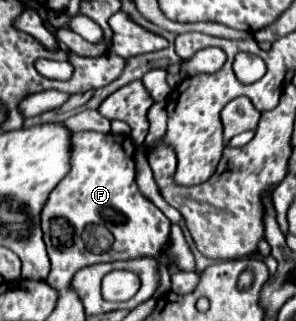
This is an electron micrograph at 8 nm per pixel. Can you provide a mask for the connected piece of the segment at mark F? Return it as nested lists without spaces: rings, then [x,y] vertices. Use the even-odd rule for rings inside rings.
[[[76,132],[72,136],[72,170],[68,176],[52,190],[48,196],[48,202],[42,210],[42,232],[44,242],[48,248],[48,256],[52,262],[52,270],[48,276],[48,286],[52,286],[56,292],[64,294],[70,290],[70,278],[86,266],[98,264],[98,262],[114,262],[114,260],[130,260],[130,258],[160,258],[160,254],[168,252],[170,242],[170,222],[148,202],[140,190],[136,190],[134,182],[134,152],[136,146],[128,136],[122,134],[100,134],[100,132]],[[104,226],[112,234],[112,242],[108,246],[100,246],[100,240],[88,238],[84,240],[86,228],[98,228]],[[98,242],[96,248],[90,244]]]

